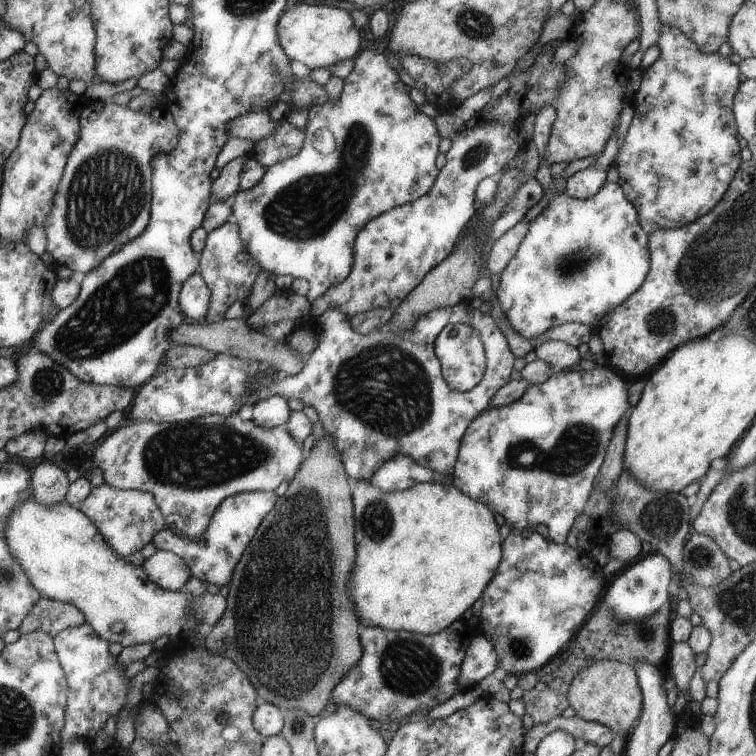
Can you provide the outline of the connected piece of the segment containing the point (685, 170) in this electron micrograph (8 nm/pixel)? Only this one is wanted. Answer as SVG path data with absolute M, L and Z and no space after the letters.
M663 24L662 32L657 45L661 53L658 59L650 65L641 75L640 88L629 100L629 104L635 109L635 116L630 124L625 136L624 143L617 152L612 166L618 168L618 184L623 187L627 198L636 207L639 213L640 222L647 234L654 233L658 229L677 229L698 220L701 216L708 214L712 208L722 200L724 193L731 186L732 179L738 168L740 168L740 144L738 144L738 132L736 132L736 122L734 115L734 98L739 92L739 86L744 81L744 76L740 67L730 61L730 57L724 57L720 53L708 53L701 51L691 38L688 38L680 29L669 27Z

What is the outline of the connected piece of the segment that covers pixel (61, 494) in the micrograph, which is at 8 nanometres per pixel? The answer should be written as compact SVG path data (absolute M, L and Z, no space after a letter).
M43 460L32 470L32 494L36 502L52 506L65 501L69 484L67 472L52 460Z

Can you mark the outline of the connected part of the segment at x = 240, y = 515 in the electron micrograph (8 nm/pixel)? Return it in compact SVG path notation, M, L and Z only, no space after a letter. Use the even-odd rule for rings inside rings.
M252 491L238 493L228 497L223 504L215 510L211 518L211 524L207 526L206 533L196 543L187 542L175 531L163 530L162 533L155 534L154 546L159 551L172 551L174 554L187 560L187 565L191 569L192 577L202 580L205 584L214 586L226 586L232 580L235 566L240 560L240 556L246 552L247 546L254 540L263 518L275 508L278 498L274 491Z

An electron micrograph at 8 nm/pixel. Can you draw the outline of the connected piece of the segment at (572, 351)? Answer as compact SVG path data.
M545 340L533 350L539 359L553 366L556 371L575 368L582 361L579 350L564 341Z

